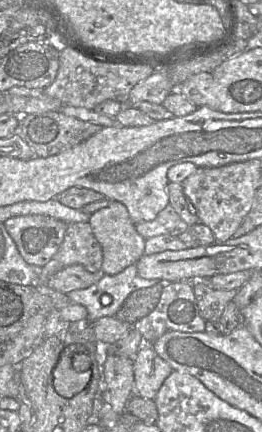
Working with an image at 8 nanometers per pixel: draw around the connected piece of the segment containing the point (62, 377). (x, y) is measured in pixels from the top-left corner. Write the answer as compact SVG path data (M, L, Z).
M69 345L66 347L53 370L53 387L57 394L64 398L72 398L83 391L91 379L91 368L78 372L71 366L70 357L74 353L85 353L84 346Z

